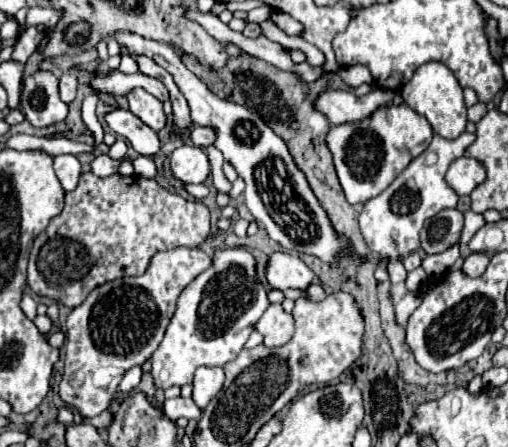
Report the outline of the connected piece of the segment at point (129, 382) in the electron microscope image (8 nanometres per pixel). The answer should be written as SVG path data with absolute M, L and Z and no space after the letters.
M133 366L131 370L125 372L125 376L123 376L123 380L121 380L121 384L119 384L117 390L121 394L129 394L139 384L139 380L141 380L141 368L139 366Z

